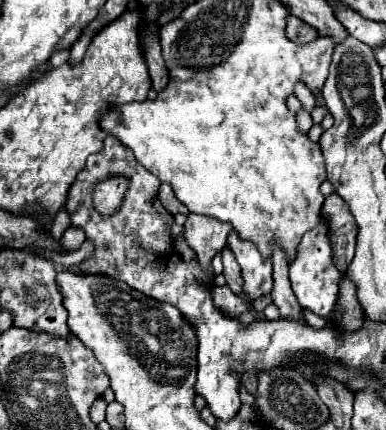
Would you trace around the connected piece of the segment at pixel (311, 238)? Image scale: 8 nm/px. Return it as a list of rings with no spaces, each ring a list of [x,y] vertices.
[[[322,219],[318,229],[312,229],[310,233],[306,233],[306,237],[302,237],[302,243],[298,247],[298,257],[290,265],[292,289],[294,289],[296,297],[298,297],[298,303],[304,309],[310,309],[312,313],[326,319],[332,313],[334,305],[336,305],[340,279],[342,279],[342,273],[332,263],[332,249],[330,249],[328,237],[326,237],[326,221]]]

